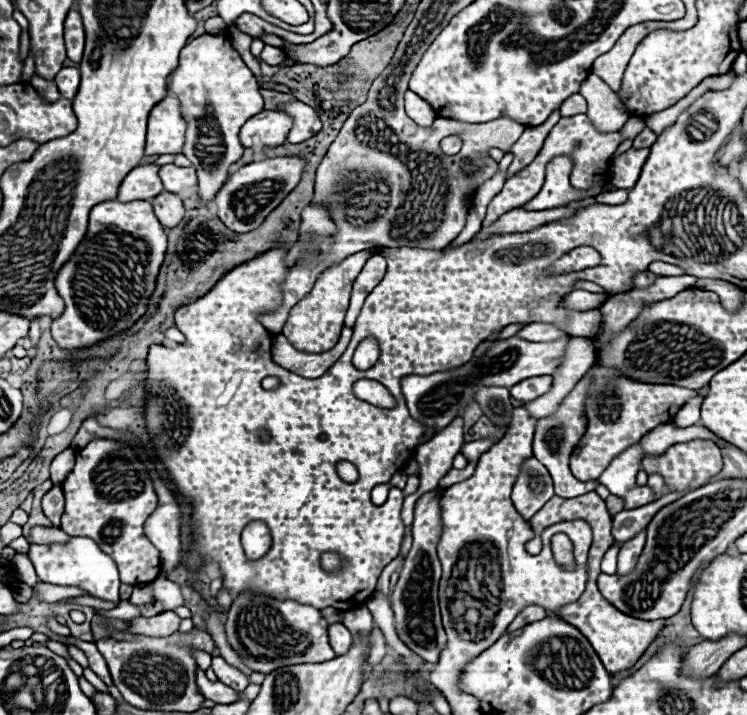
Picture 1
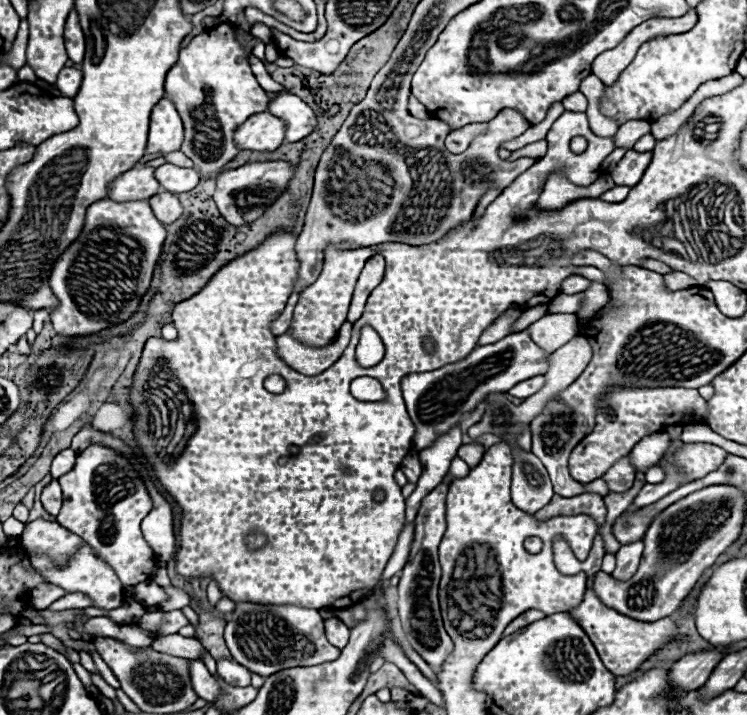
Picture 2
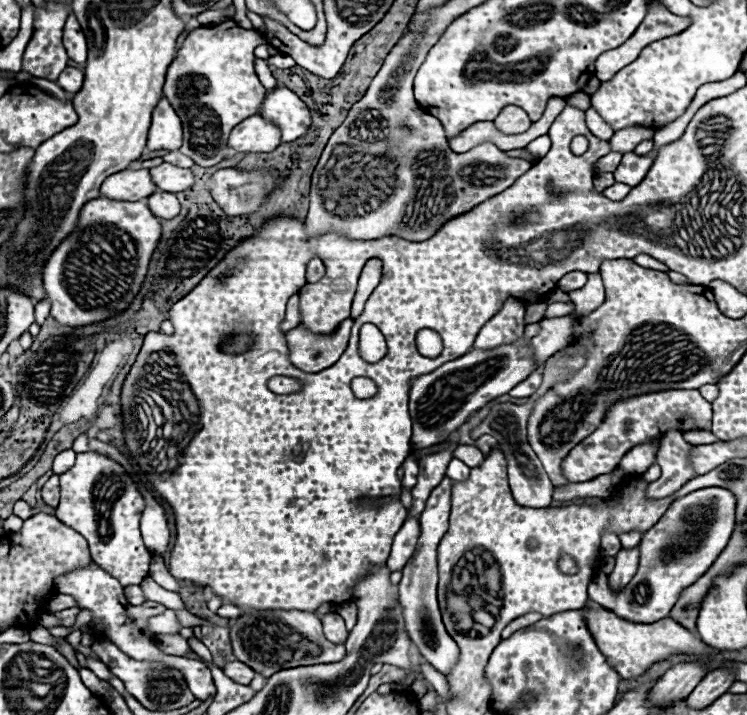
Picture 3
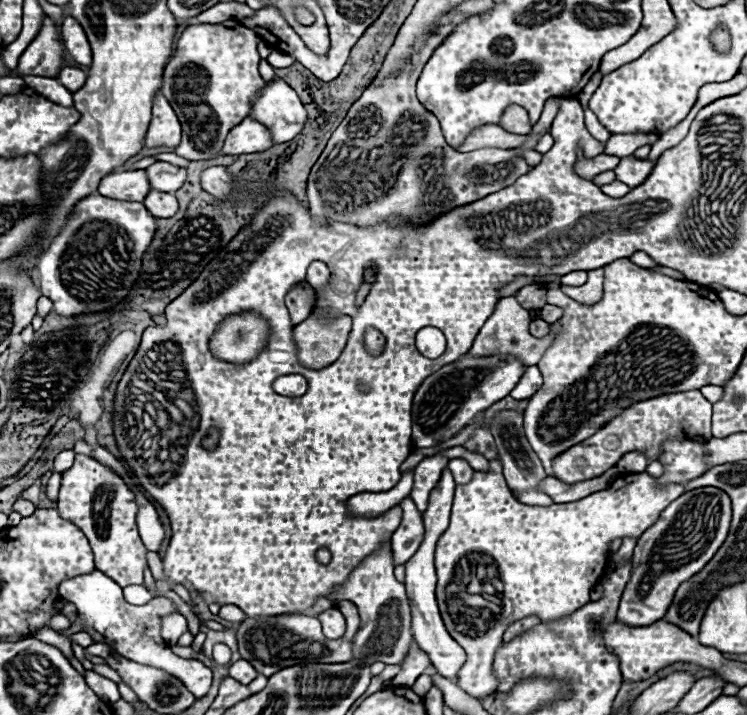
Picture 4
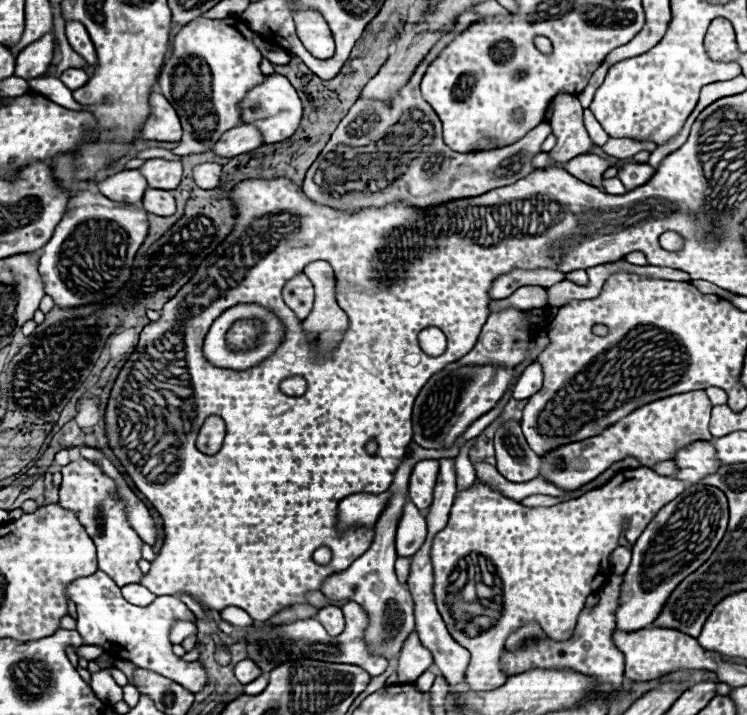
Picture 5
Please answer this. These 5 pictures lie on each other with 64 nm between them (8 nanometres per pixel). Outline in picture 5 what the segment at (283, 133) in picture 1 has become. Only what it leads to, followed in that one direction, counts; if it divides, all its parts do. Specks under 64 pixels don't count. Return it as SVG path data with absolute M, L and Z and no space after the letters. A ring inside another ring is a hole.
M242 124L232 130L226 130L220 136L220 140L212 146L212 154L220 156L220 158L232 158L232 156L244 154L248 150L254 150L258 146L262 146L260 132L250 124Z

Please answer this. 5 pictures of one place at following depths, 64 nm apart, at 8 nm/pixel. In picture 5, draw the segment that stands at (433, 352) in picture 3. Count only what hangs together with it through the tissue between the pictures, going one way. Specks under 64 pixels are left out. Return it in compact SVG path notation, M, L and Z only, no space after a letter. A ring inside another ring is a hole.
M426 328L420 332L418 336L420 340L420 348L428 354L428 356L440 356L447 346L447 338L438 328Z

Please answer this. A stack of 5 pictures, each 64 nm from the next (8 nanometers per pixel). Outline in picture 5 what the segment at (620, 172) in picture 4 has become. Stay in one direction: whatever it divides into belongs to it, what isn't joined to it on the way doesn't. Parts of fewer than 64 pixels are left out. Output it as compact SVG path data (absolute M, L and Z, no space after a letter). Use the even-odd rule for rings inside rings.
M626 164L618 170L618 178L626 186L626 190L634 190L634 188L642 186L644 182L648 182L654 172L656 170L648 164Z

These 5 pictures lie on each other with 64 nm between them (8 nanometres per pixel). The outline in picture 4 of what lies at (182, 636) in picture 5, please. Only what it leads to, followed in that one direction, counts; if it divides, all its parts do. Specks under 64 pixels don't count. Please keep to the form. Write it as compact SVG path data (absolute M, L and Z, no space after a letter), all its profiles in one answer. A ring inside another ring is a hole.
M172 614L172 616L166 616L164 622L162 622L162 636L166 638L166 642L170 644L176 644L178 638L188 632L188 622L182 614Z

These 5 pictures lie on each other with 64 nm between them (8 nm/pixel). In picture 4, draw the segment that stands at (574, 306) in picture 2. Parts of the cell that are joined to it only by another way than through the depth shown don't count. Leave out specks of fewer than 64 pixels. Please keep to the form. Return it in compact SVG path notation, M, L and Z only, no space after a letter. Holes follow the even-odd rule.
M546 304L542 310L540 310L540 318L546 320L548 324L556 322L556 318L562 316L562 308L560 306L554 306L554 304Z

